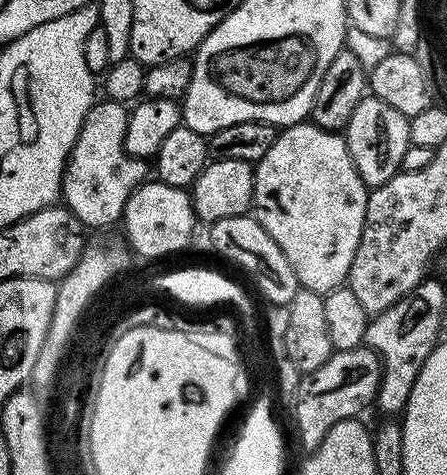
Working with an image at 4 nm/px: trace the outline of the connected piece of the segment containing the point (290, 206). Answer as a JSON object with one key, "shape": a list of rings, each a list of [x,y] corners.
{"shape":[[[303,122],[293,124],[290,128],[281,129],[276,142],[272,142],[272,150],[268,150],[268,154],[264,154],[264,158],[258,161],[254,170],[254,203],[252,205],[252,215],[255,220],[260,222],[260,226],[264,226],[264,230],[268,230],[272,242],[276,242],[276,246],[280,246],[280,250],[284,250],[284,258],[288,258],[288,262],[296,274],[299,285],[308,290],[316,290],[325,294],[343,287],[347,283],[350,267],[352,266],[352,258],[356,258],[356,246],[360,246],[360,234],[364,230],[367,195],[367,186],[360,178],[360,174],[352,162],[352,154],[348,154],[345,135],[337,132],[329,132],[312,122]]]}

